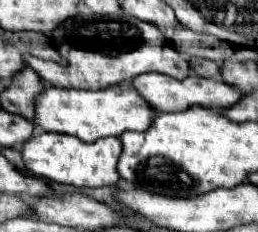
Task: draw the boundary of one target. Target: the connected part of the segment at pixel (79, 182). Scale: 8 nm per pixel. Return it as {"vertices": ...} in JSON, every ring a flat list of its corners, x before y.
{"vertices":[[43,131,43,133,35,133,31,139,23,143,21,155,31,175,57,183,69,183,75,187,105,187,105,185,115,185,119,179,115,167,121,155,119,137,103,137,99,141,85,143,71,135]]}

